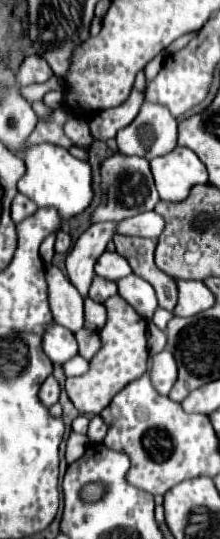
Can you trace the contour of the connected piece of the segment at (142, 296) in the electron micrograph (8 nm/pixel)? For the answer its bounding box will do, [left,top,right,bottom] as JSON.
[117,275,159,321]

